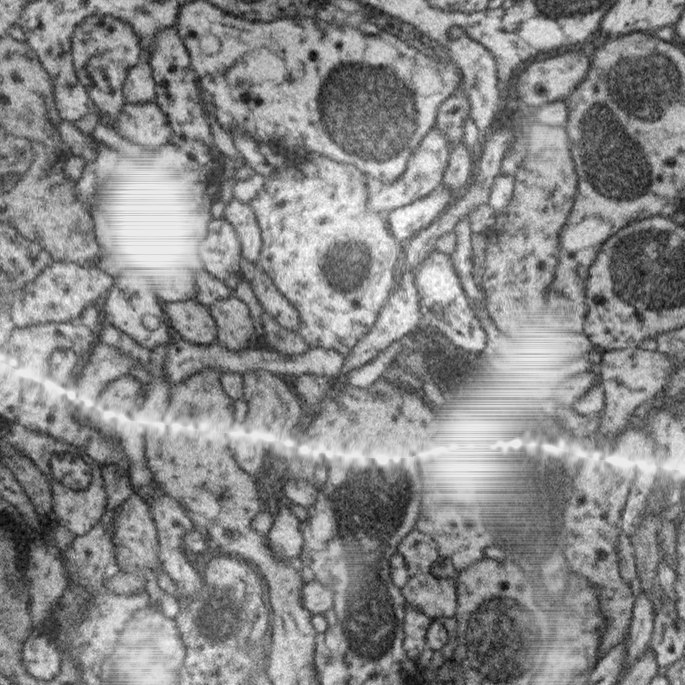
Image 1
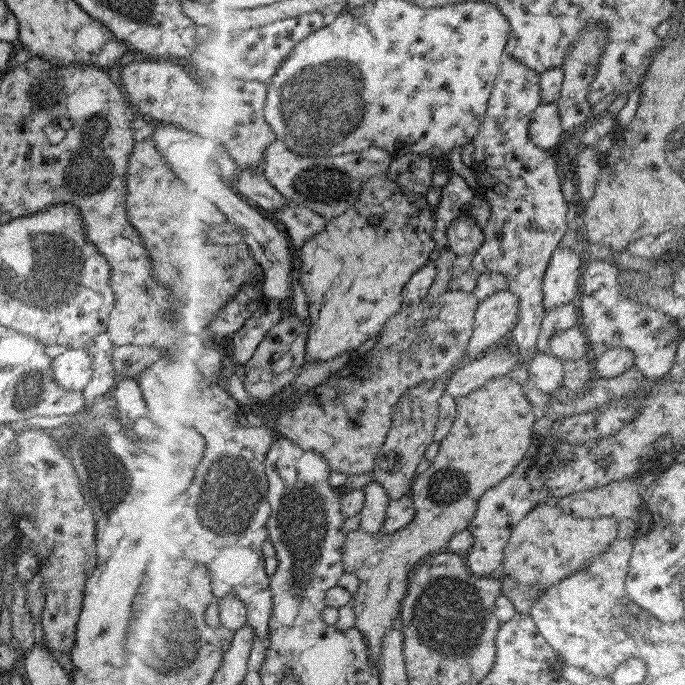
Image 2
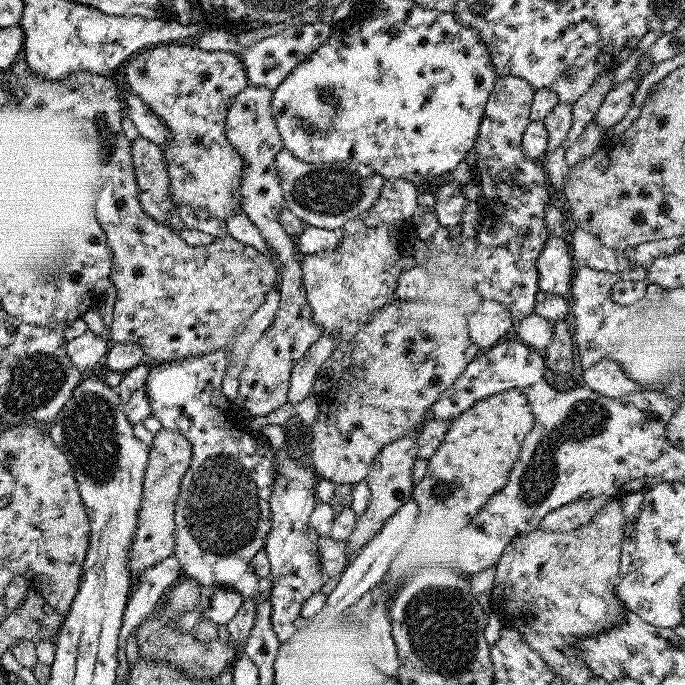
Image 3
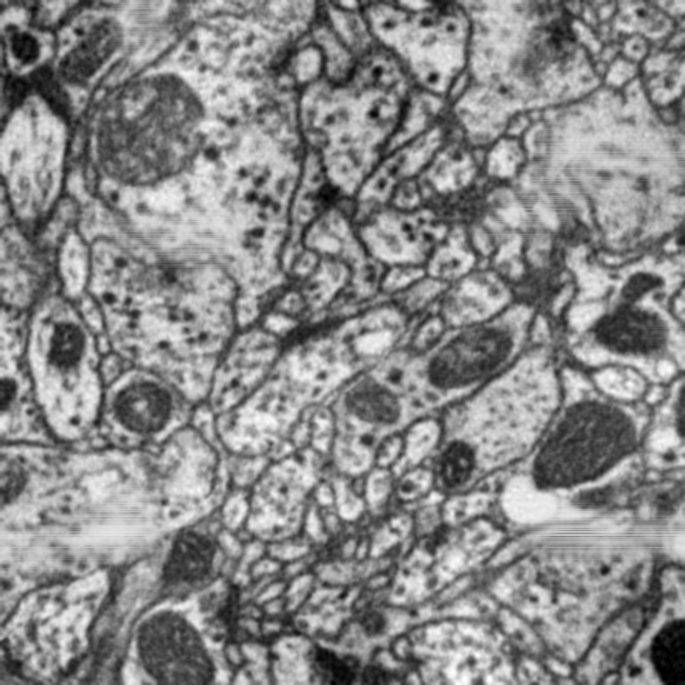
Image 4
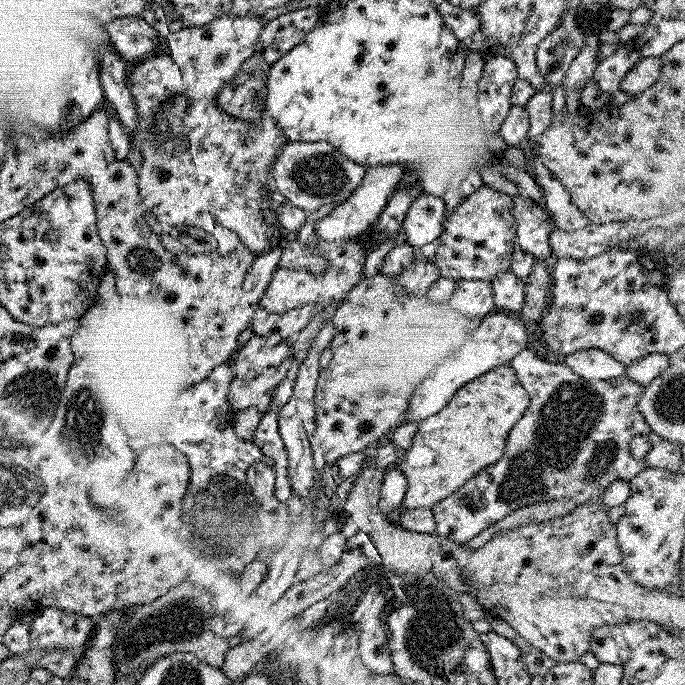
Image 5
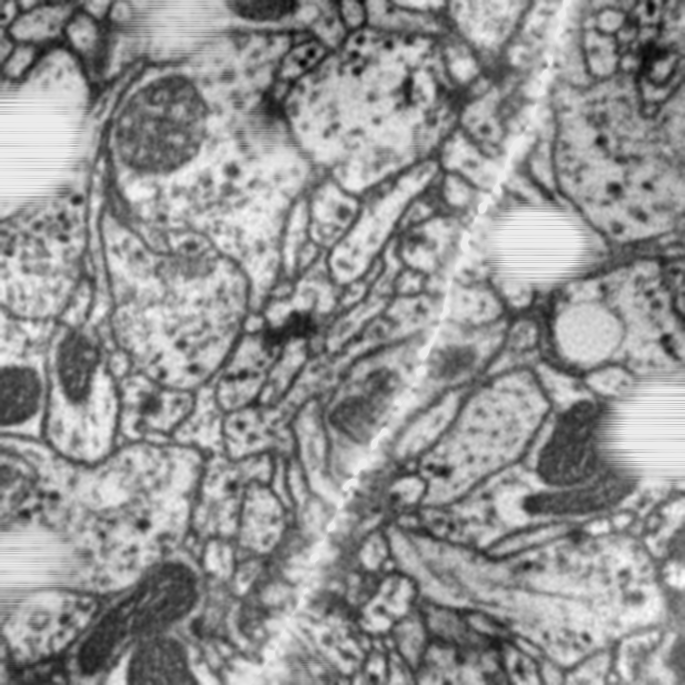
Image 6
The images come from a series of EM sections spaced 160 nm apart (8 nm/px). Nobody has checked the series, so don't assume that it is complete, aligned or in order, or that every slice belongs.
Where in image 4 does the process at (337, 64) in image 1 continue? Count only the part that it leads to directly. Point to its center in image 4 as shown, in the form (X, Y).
(349, 123)

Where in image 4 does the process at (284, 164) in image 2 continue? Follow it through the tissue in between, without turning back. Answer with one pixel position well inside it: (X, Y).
(331, 235)

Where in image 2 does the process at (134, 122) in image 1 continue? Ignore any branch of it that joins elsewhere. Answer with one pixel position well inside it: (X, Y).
(544, 130)

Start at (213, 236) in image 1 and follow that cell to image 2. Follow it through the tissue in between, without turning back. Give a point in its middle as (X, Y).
(464, 237)

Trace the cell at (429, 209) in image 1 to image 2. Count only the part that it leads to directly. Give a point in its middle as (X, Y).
(301, 223)

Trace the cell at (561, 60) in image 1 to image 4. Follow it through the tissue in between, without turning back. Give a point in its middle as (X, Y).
(202, 149)

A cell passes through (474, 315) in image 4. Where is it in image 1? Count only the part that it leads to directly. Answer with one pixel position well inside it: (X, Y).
(194, 322)

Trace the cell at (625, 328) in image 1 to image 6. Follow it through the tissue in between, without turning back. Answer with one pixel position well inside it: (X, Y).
(33, 260)

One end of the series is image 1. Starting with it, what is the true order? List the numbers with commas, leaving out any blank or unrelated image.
1, 2, 3, 5, 6, 4

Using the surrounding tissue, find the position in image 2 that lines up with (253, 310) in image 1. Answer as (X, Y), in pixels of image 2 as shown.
(441, 302)

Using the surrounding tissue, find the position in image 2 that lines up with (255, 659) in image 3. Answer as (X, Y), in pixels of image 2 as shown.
(256, 652)

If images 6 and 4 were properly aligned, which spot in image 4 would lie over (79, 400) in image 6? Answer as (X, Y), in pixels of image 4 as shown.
(72, 402)

